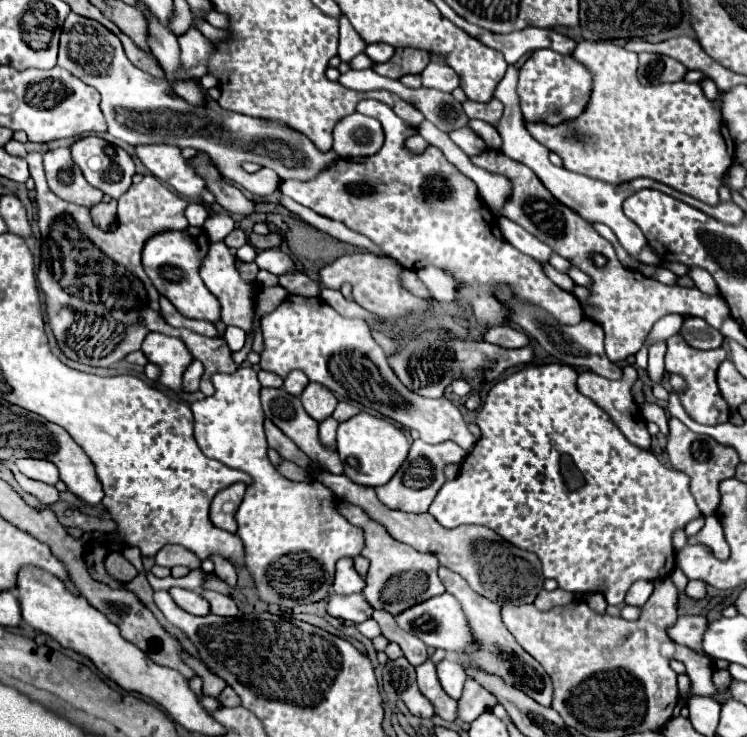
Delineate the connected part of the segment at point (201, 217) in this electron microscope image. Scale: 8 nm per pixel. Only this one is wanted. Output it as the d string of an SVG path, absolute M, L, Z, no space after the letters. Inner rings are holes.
M190 203L190 205L186 207L186 219L188 219L190 225L202 227L204 221L206 221L206 217L208 217L208 213L206 213L206 209L204 209L200 203Z

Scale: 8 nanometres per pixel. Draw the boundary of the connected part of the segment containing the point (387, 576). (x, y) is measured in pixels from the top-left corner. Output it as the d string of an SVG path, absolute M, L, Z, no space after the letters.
M340 501L340 513L352 523L364 529L364 537L366 537L366 545L362 555L370 561L370 569L366 575L366 589L364 589L364 597L368 599L368 603L374 609L386 609L392 615L398 615L400 611L426 601L434 595L442 595L444 593L444 585L438 577L438 561L434 555L428 553L420 553L414 547L400 543L396 539L392 539L388 535L388 531L372 521L360 507L350 505L346 501Z

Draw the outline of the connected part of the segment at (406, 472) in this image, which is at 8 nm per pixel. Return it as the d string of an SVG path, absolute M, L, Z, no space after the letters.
M416 441L410 447L410 453L408 453L404 465L400 467L400 473L396 473L396 477L392 477L392 481L388 481L388 485L376 487L376 495L390 509L400 509L400 511L408 511L408 513L426 513L432 499L436 497L438 489L446 481L446 477L442 473L444 465L460 463L464 457L466 457L466 453L454 441L444 441L440 445L426 445L422 441Z

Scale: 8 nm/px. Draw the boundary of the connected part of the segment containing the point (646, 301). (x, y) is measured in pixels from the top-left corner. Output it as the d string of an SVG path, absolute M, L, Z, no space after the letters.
M488 149L472 157L472 163L488 171L506 175L514 185L510 199L506 201L504 209L498 215L508 217L514 223L522 225L528 233L532 233L534 237L550 245L554 253L562 255L574 267L582 269L586 275L592 277L594 281L590 287L592 297L582 307L588 319L594 319L596 323L604 327L604 333L606 333L604 345L606 345L606 355L610 361L624 361L628 355L634 355L642 347L652 325L668 313L678 313L678 315L690 313L694 317L706 319L714 327L720 327L724 323L724 317L730 317L728 303L720 295L708 297L706 293L700 293L700 289L664 285L660 281L644 277L642 273L626 269L618 261L612 243L600 237L592 229L592 225L584 221L578 213L566 209L566 205L556 201L552 193L540 183L536 173L532 173L532 169L528 169L526 165L520 165L518 161L510 161L510 157L504 157L504 153L494 151L494 149Z

